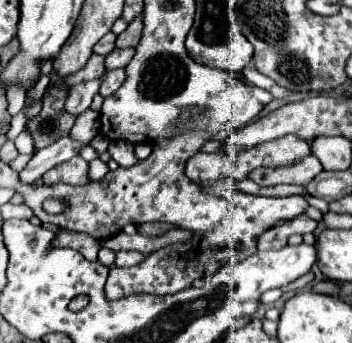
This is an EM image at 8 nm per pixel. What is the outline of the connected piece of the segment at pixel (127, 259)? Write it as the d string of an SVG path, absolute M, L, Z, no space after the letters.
M120 251L116 253L116 267L134 267L138 263L144 261L144 255L142 253L136 253L136 251Z

